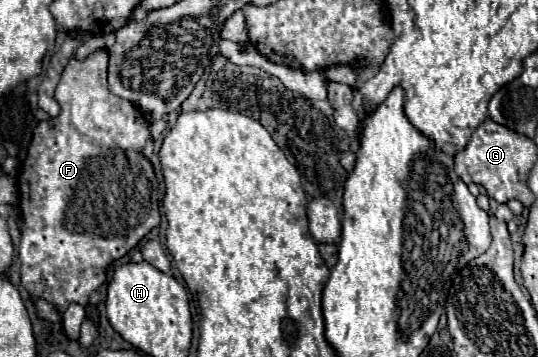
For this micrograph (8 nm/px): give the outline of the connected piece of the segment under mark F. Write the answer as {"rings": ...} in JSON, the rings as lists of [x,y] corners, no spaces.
{"rings":[[[96,49],[86,59],[70,57],[54,95],[60,113],[36,125],[18,182],[23,222],[18,249],[22,287],[54,303],[60,315],[71,303],[87,305],[90,293],[106,281],[108,267],[160,225],[158,181],[152,163],[142,155],[144,143],[150,139],[150,123],[130,101],[110,93],[106,69],[106,49]]]}

